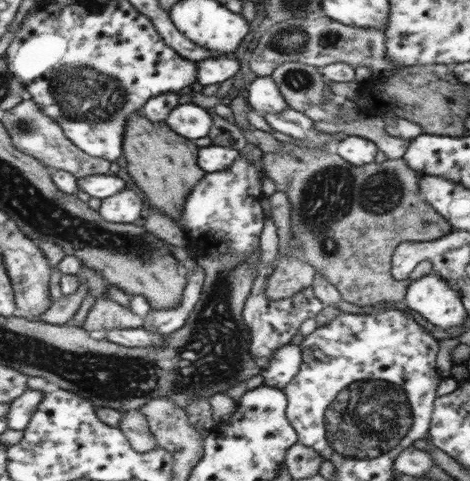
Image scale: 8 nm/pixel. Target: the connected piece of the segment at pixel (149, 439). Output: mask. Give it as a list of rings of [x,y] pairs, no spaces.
[[[139,410],[125,411],[120,421],[119,430],[126,435],[129,445],[136,452],[150,452],[159,447],[146,416]]]

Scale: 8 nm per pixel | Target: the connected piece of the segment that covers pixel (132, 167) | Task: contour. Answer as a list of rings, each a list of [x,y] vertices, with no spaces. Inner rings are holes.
[[[134,112],[130,118],[128,118],[128,124],[124,128],[123,142],[123,155],[126,161],[128,161],[128,173],[131,178],[134,178],[134,182],[142,188],[150,204],[151,210],[157,210],[163,215],[166,215],[178,224],[183,218],[184,202],[188,199],[188,196],[192,193],[192,190],[198,185],[198,182],[204,178],[207,174],[197,164],[197,155],[199,147],[191,142],[190,139],[177,135],[176,132],[172,132],[172,129],[168,124],[152,124],[146,116],[143,116],[141,112]]]

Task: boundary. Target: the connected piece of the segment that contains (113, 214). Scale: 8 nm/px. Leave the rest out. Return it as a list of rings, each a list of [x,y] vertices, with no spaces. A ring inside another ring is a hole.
[[[132,190],[119,191],[109,198],[102,199],[97,212],[110,223],[133,223],[141,217],[142,200]]]

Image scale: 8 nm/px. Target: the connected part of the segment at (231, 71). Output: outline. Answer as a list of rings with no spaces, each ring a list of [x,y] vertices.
[[[232,56],[204,57],[198,64],[198,82],[204,87],[220,84],[241,70],[242,64]]]

